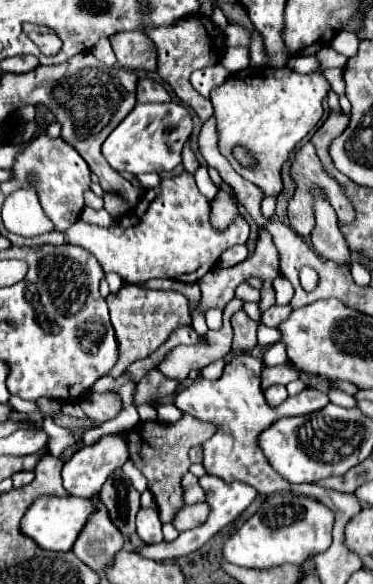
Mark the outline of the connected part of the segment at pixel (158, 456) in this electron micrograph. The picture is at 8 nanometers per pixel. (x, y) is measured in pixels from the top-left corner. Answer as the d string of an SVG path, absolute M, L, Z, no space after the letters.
M183 415L175 423L161 423L161 421L139 421L133 429L125 433L127 449L129 449L129 461L147 477L147 489L151 491L159 519L161 523L171 523L181 507L185 507L183 501L183 489L181 489L181 477L189 471L189 449L207 441L211 437L211 427L203 427L203 423L195 423L191 415Z

